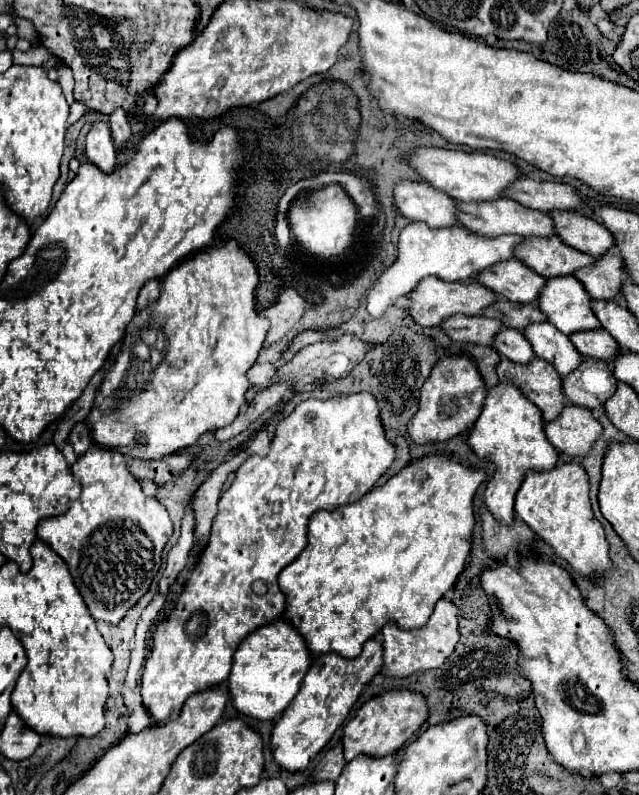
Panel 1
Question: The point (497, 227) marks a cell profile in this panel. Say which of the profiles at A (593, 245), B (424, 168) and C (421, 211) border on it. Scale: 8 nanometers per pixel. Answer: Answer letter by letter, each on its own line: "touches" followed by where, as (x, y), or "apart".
A: touches (554, 223)
B: touches (481, 201)
C: touches (456, 213)

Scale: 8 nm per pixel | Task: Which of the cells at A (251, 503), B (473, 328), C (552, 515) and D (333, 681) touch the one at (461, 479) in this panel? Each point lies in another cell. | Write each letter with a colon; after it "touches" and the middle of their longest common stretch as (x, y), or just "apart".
A: touches (306, 543)
B: apart
C: apart
D: touches (342, 655)

